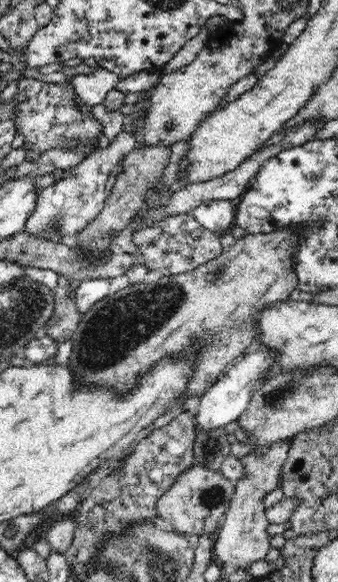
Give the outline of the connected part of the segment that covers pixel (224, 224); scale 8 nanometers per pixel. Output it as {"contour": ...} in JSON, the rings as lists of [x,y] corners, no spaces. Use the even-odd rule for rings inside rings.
{"contour":[[[208,200],[195,207],[191,215],[201,227],[221,235],[233,224],[235,212],[228,200]]]}

